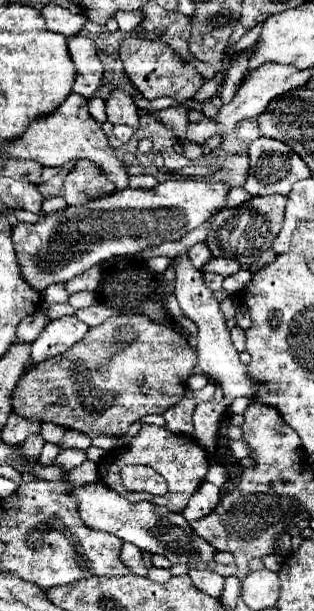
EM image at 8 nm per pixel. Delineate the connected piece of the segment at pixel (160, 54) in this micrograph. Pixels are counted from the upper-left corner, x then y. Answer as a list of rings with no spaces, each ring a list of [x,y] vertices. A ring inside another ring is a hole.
[[[146,35],[128,37],[122,41],[120,47],[120,59],[124,63],[126,75],[130,81],[140,89],[140,93],[152,101],[158,97],[174,97],[176,101],[184,103],[196,95],[196,91],[202,87],[202,77],[196,73],[194,65],[184,63],[162,39],[148,39]]]

